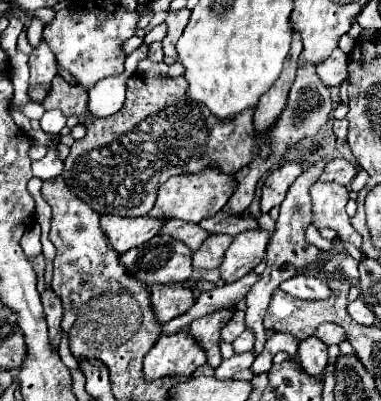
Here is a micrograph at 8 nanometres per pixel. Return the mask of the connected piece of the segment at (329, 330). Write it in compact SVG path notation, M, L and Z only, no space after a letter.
M323 323L317 327L315 337L321 339L325 345L337 345L337 343L345 341L345 331L343 331L343 327L339 327L335 323Z

